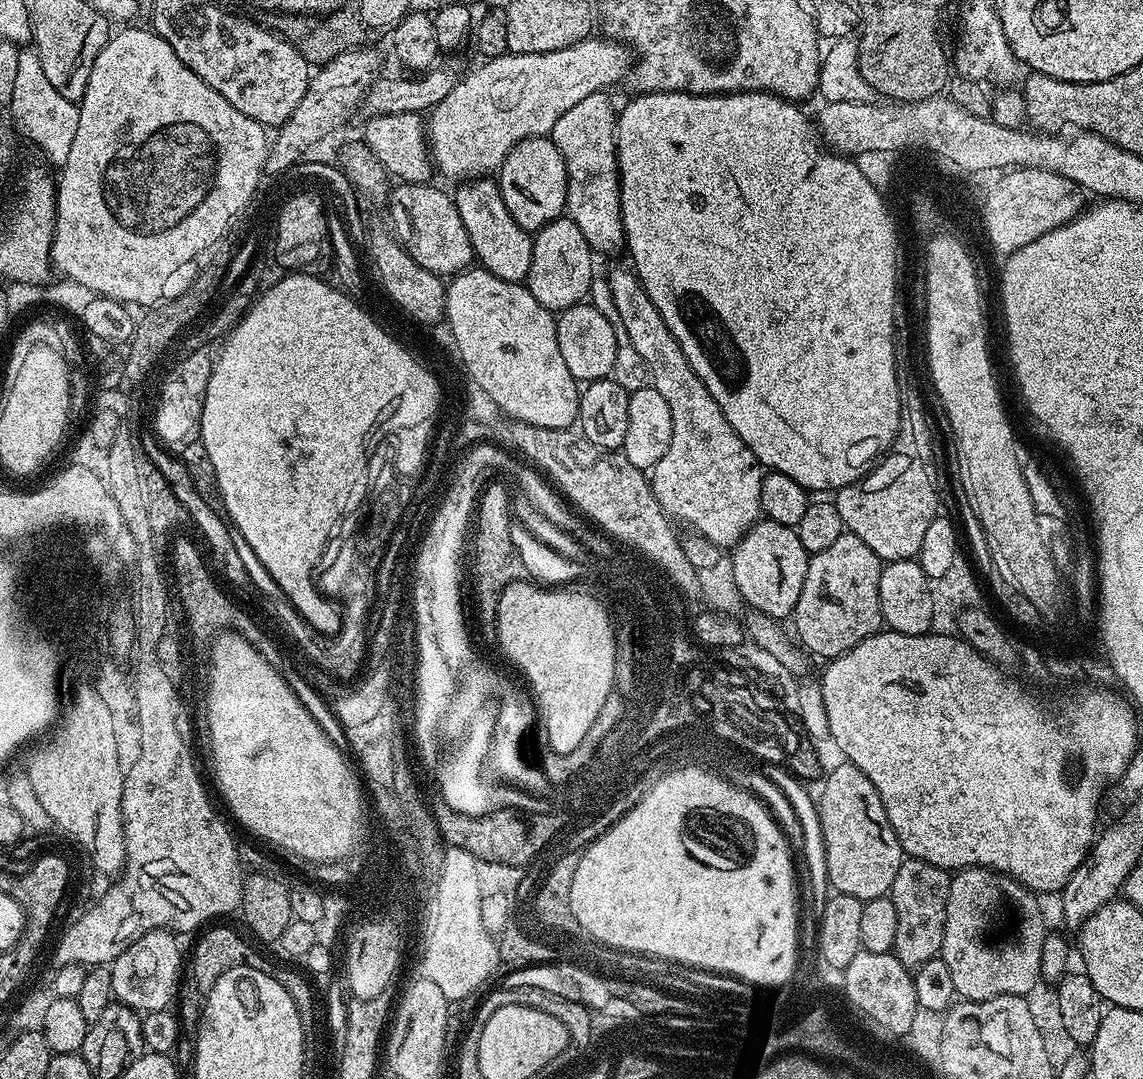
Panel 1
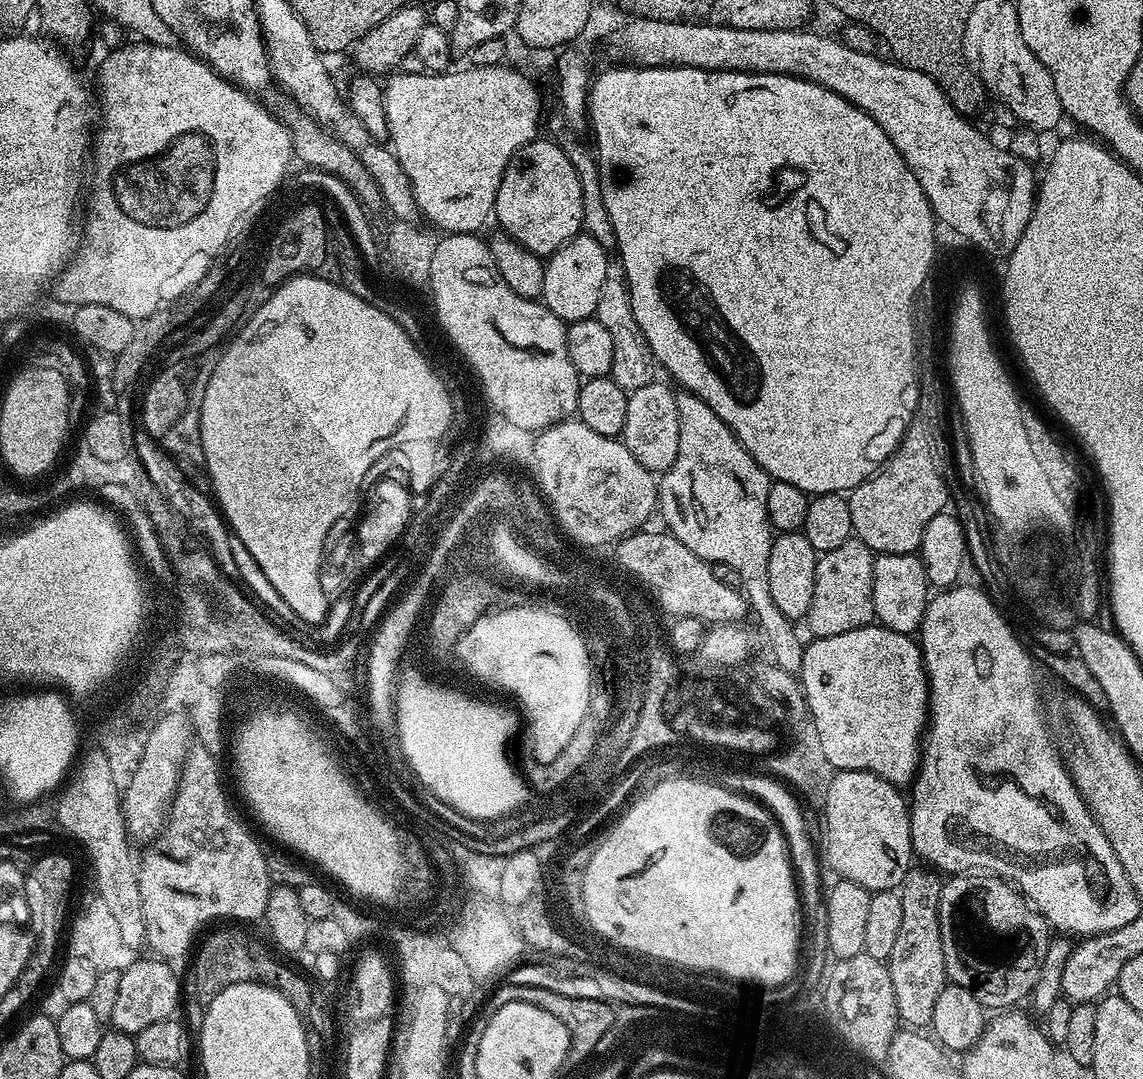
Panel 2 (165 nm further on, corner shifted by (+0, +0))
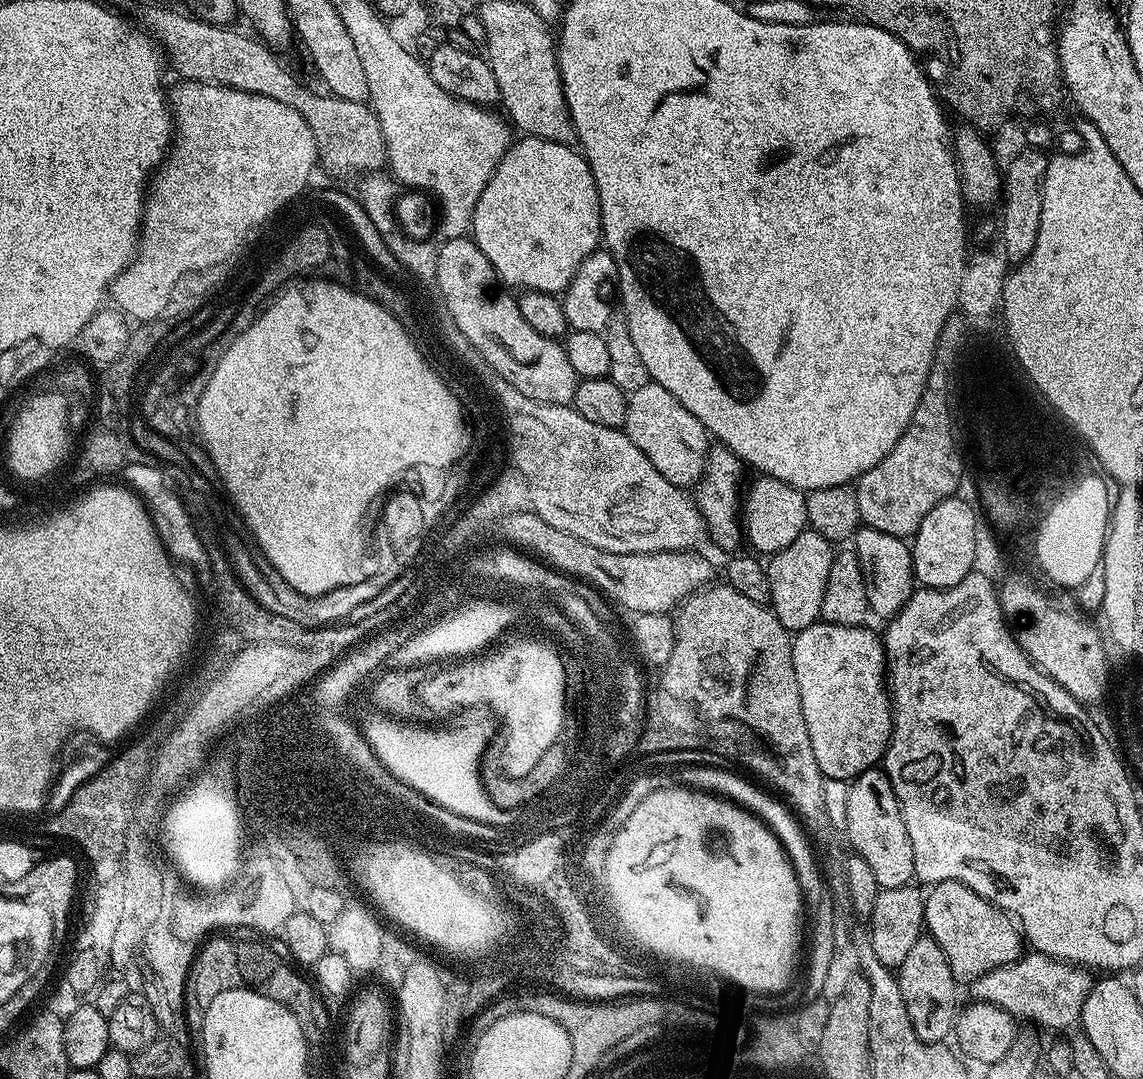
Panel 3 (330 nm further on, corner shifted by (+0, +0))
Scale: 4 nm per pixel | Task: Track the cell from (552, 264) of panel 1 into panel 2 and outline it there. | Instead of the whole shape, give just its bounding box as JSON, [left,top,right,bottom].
[542,234,610,320]

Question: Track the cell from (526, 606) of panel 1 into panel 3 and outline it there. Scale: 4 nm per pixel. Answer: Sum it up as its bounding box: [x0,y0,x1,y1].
[424,640,568,780]

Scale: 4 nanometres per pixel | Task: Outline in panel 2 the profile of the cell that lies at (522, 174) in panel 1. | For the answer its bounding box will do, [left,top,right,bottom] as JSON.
[494,138,582,258]

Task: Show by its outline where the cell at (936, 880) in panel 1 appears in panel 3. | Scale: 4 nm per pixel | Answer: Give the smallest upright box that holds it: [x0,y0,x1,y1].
[896,934,958,1044]

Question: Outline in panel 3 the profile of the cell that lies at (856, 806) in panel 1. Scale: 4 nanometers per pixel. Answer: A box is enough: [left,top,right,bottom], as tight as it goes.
[844,767,914,888]

